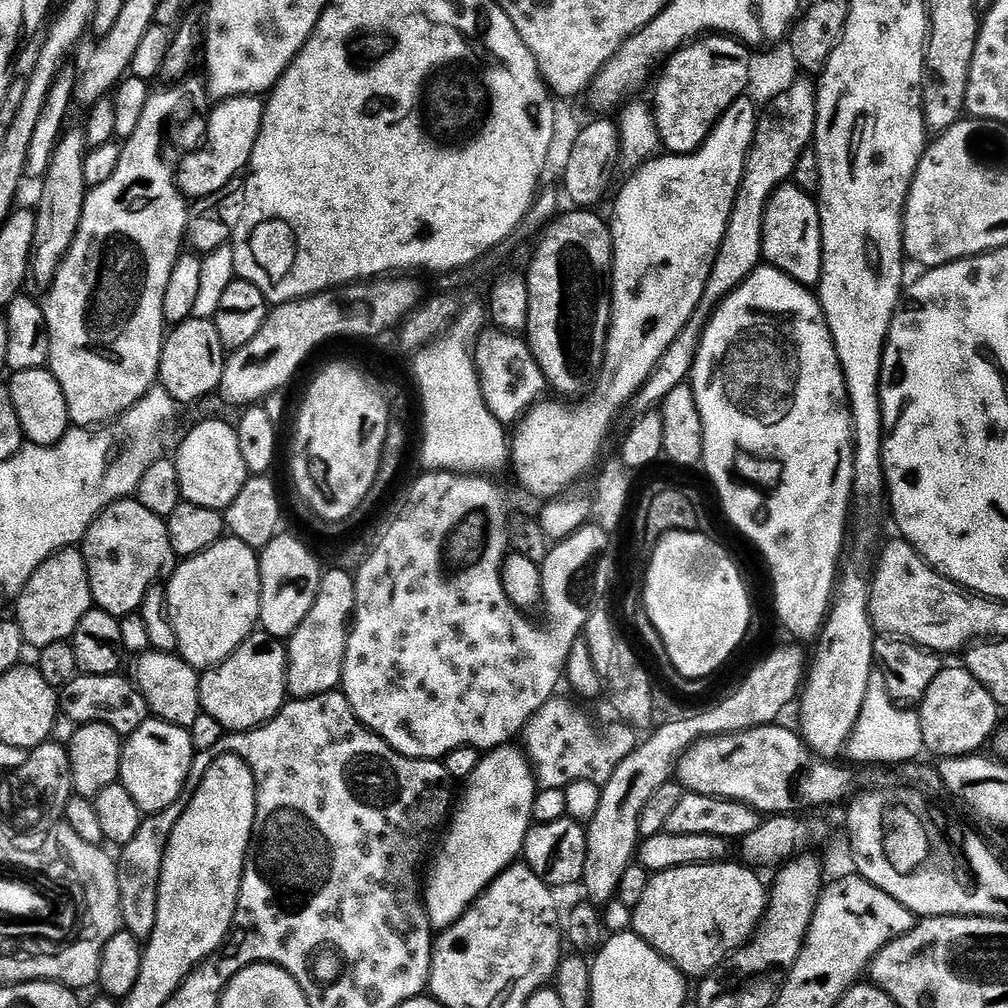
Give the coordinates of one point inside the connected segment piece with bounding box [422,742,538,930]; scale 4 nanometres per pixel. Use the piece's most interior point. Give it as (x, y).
(486, 831)

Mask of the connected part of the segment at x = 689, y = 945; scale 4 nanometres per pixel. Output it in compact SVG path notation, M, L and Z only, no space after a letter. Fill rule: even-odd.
M740 862L724 863L682 866L649 875L642 902L638 908L632 909L631 931L642 937L665 960L672 961L688 978L707 977L716 967L717 971L737 948L744 947L752 933L759 928L764 918L764 909L768 906L766 884L756 877L759 875L753 869Z

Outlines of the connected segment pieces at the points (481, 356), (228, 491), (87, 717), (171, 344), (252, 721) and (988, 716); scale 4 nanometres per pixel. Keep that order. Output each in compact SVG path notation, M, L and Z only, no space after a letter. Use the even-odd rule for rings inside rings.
M496 326L490 327L491 329L489 332L487 330L481 331L479 335L475 337L474 340L474 359L476 361L476 372L480 376L480 389L482 390L482 394L484 395L484 401L486 402L486 406L489 408L490 411L494 414L494 418L499 420L501 424L505 426L512 426L517 423L523 417L524 413L528 411L529 408L532 407L533 404L537 403L541 399L540 396L544 392L544 388L546 389L546 381L544 379L544 371L538 366L538 362L534 354L532 353L531 347L525 339L523 335L520 334L513 334L508 331L503 331Z
M204 420L197 428L190 429L188 437L180 444L180 453L175 453L174 459L181 497L187 503L207 508L229 508L250 475L246 458L242 456L240 433L224 420Z
M78 674L58 696L58 708L73 720L73 725L105 724L122 738L127 738L150 719L150 709L146 698L131 679L124 674L115 676L85 676Z
M193 318L182 322L164 337L159 387L165 388L177 405L192 404L219 389L225 359L226 350L222 346L222 338L218 338L218 330L211 319Z
M256 630L244 639L221 664L207 669L200 676L200 707L205 717L209 716L210 719L217 720L229 733L251 732L261 724L267 724L280 713L280 709L286 703L287 690L288 654L285 641L272 636L269 632Z
M941 667L938 678L930 682L930 690L926 690L924 699L918 704L925 749L929 753L932 751L936 758L979 753L983 749L980 747L993 739L1000 712L1001 705L997 704L990 690L986 690L986 686L968 672L967 667Z

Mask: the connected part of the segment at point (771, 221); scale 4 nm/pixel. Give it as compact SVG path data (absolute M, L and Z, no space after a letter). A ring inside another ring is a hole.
M785 182L772 191L764 211L763 259L779 272L785 272L791 280L805 286L816 286L820 283L820 273L824 271L822 226L817 197L808 192L811 191L795 182Z

